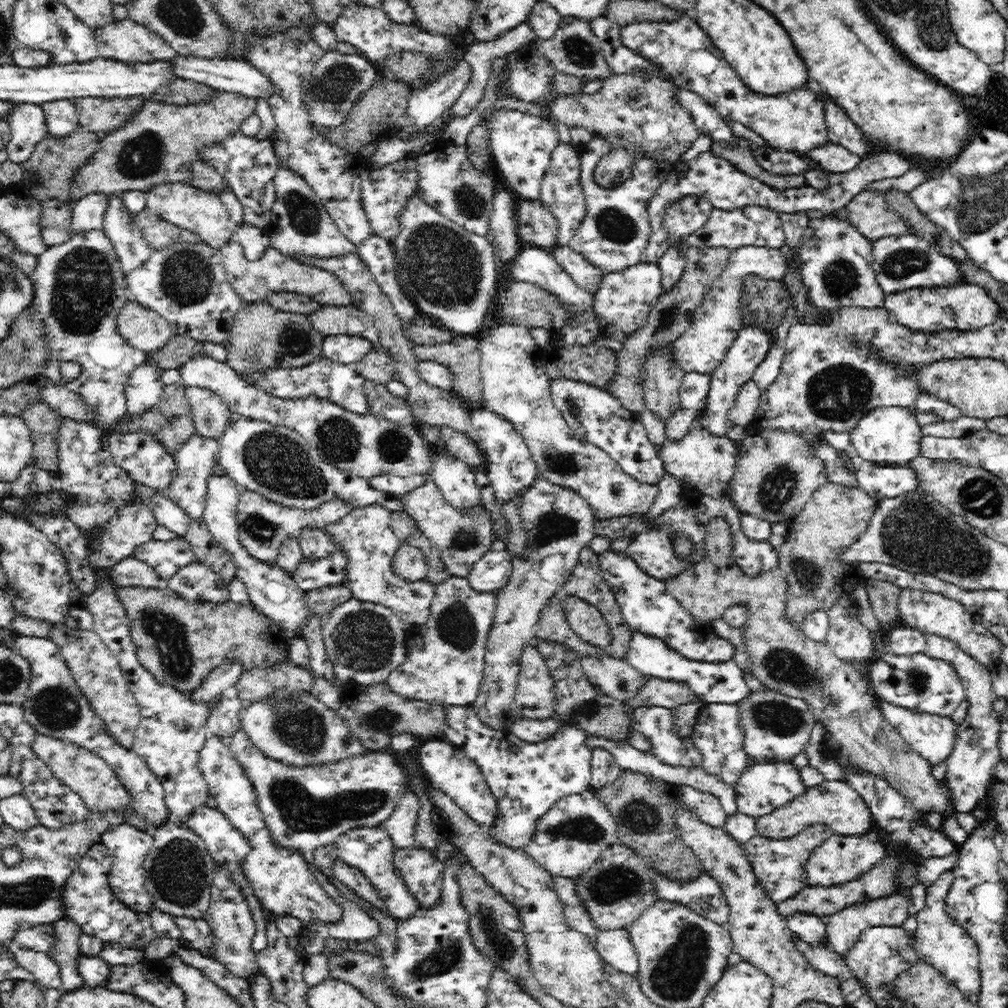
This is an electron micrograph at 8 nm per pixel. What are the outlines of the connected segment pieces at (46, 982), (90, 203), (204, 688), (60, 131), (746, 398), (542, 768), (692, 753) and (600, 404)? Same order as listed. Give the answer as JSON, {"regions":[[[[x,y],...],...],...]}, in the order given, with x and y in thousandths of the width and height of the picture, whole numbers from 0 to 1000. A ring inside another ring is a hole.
{"regions":[[[[14,940],[13,947],[20,959],[36,970],[38,978],[62,982],[59,960],[49,945]]],[[[93,191],[83,194],[71,202],[71,232],[99,227],[102,224],[103,210],[109,193]]],[[[226,654],[212,663],[209,669],[204,671],[201,679],[198,679],[198,682],[194,683],[193,687],[187,689],[187,692],[194,696],[205,695],[207,697],[212,693],[212,690],[219,690],[219,688],[224,687],[228,681],[234,680],[242,666],[239,654],[238,656]]],[[[63,98],[42,103],[50,136],[67,135],[77,124],[77,110],[73,100]]],[[[746,377],[740,379],[730,393],[728,404],[722,408],[723,423],[740,425],[744,422],[749,417],[755,394],[756,389],[752,382]]],[[[442,699],[441,717],[436,728],[472,755],[488,789],[492,790],[496,811],[485,825],[495,837],[519,844],[532,825],[535,812],[555,792],[586,782],[587,742],[579,737],[583,730],[568,718],[555,717],[548,733],[520,736],[504,725],[495,729],[482,720],[467,699]]],[[[633,700],[626,709],[626,722],[645,736],[644,749],[663,759],[694,761],[695,748],[687,731],[676,733],[668,720],[666,703],[656,700]]],[[[554,375],[547,379],[547,391],[550,402],[558,408],[570,435],[597,444],[605,454],[615,459],[621,470],[641,481],[652,481],[657,476],[657,470],[661,467],[660,460],[651,452],[651,445],[645,439],[640,424],[627,408],[619,406],[604,389],[593,383]]]]}

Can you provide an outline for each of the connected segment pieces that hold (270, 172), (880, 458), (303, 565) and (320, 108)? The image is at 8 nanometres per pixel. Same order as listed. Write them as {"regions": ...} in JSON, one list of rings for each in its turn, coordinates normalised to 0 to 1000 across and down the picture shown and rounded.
{"regions":[[[[236,128],[217,142],[202,144],[197,152],[198,160],[213,167],[240,201],[242,220],[262,228],[267,223],[270,203],[274,198],[271,177],[278,166],[270,139],[248,137]]],[[[872,404],[861,408],[843,429],[843,434],[851,452],[866,460],[901,462],[914,450],[915,427],[902,404]]],[[[338,546],[326,553],[306,555],[301,553],[290,569],[296,582],[301,586],[317,582],[329,582],[333,579],[346,579],[344,571],[344,554]]],[[[334,50],[322,51],[313,61],[311,70],[303,79],[299,89],[301,106],[306,110],[307,118],[313,125],[319,124],[325,127],[337,125],[347,113],[348,108],[352,106],[353,101],[380,74],[378,70],[368,60],[354,52],[341,54]]]]}

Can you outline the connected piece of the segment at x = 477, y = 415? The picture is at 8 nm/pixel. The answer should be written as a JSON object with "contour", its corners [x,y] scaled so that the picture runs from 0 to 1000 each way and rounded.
{"contour":[[[481,405],[468,406],[465,410],[468,423],[474,427],[476,443],[482,448],[483,456],[486,458],[485,466],[482,468],[486,476],[485,481],[490,485],[493,496],[499,499],[508,497],[534,474],[532,459],[528,456],[526,444],[507,419],[496,414],[494,410]]]}

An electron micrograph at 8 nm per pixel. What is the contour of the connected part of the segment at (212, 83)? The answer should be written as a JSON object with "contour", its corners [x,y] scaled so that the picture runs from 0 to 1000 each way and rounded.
{"contour":[[[176,55],[170,61],[170,68],[175,76],[200,82],[214,89],[236,92],[252,98],[264,98],[270,93],[269,81],[253,65],[246,63],[244,60],[232,60],[226,58],[196,58],[191,56]]]}

